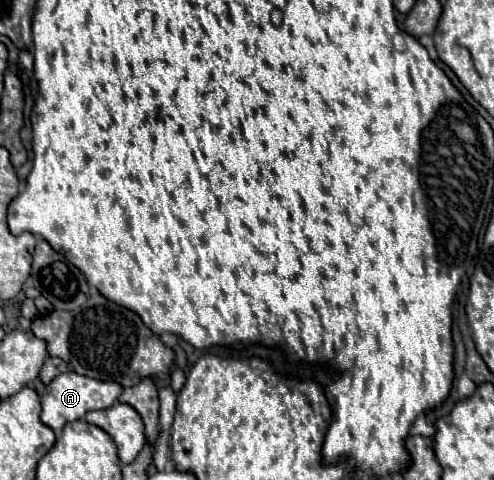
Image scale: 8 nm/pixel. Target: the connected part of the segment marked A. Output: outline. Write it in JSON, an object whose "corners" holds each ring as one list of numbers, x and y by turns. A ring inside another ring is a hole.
{"corners":[[74,371,68,373,60,373,58,377,54,377,48,385,46,391,42,395,42,413,40,419,42,423,46,423,48,427,52,427,56,433,62,431,62,427,68,421,76,421,82,419,88,411,96,411,96,409,106,409,110,405,114,405,118,401,122,393,122,385,120,383,102,383,98,379,90,379,86,375,78,375]]}

